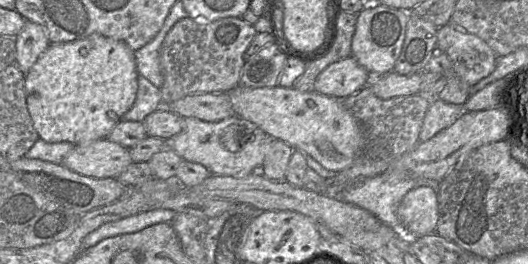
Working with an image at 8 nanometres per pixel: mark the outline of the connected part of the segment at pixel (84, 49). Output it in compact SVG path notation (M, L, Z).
M93 34L87 38L73 42L50 44L28 71L25 79L27 108L39 138L47 143L68 142L75 146L86 145L88 143L107 138L112 129L122 121L123 115L133 106L138 90L138 76L139 74L135 63L135 52L132 51L124 42L104 37L102 35Z

